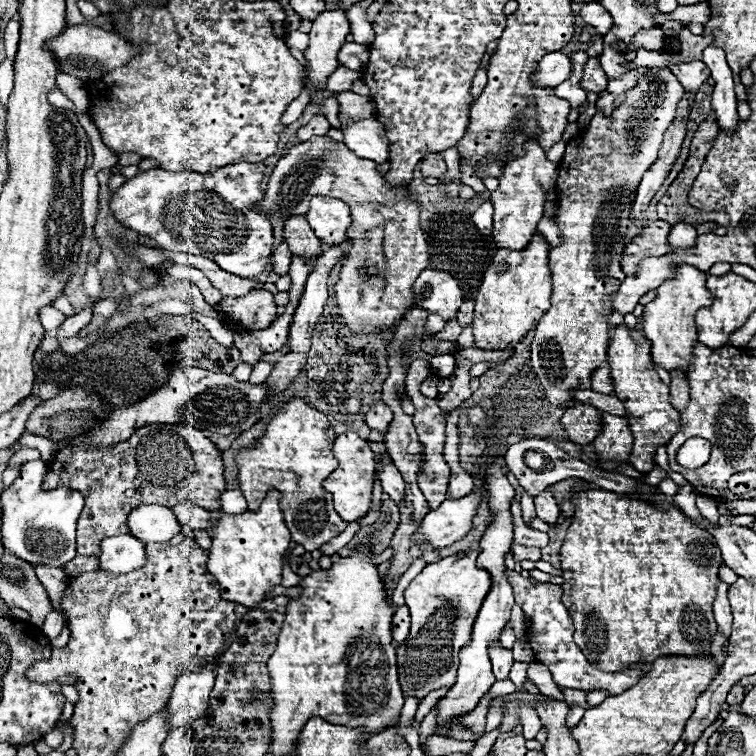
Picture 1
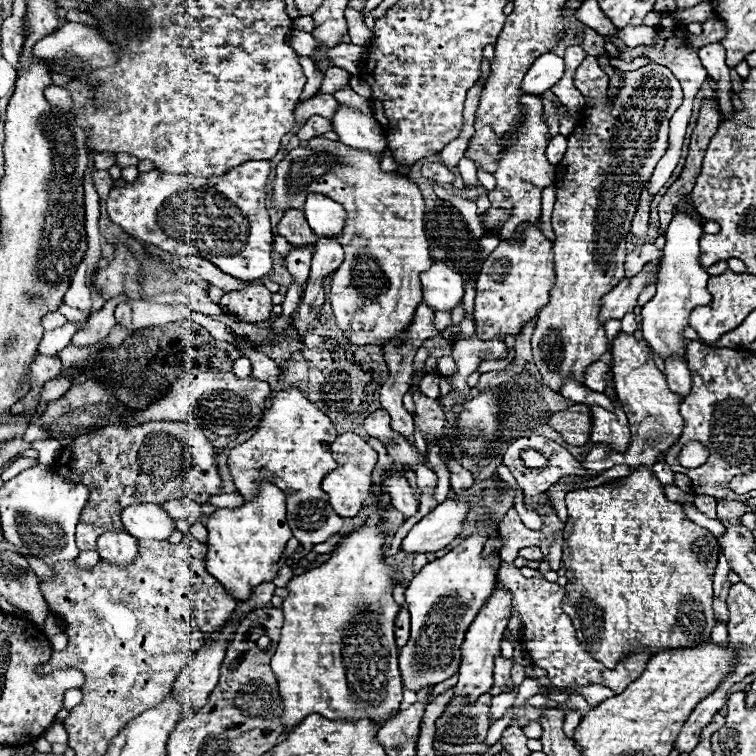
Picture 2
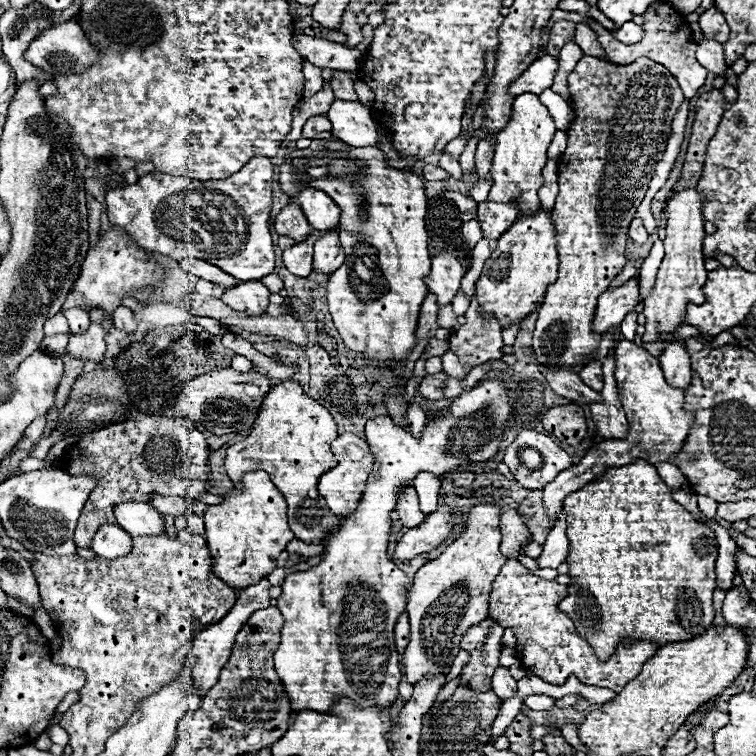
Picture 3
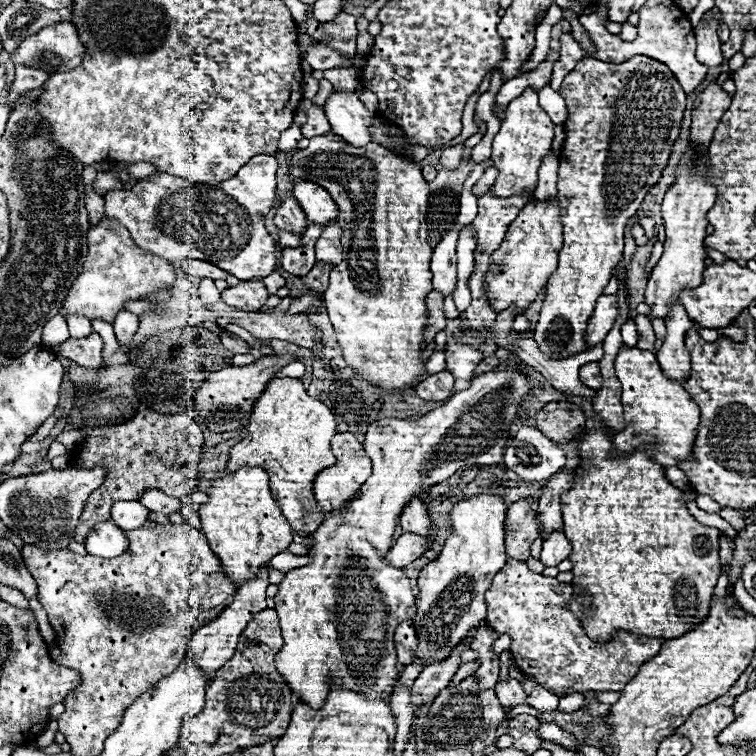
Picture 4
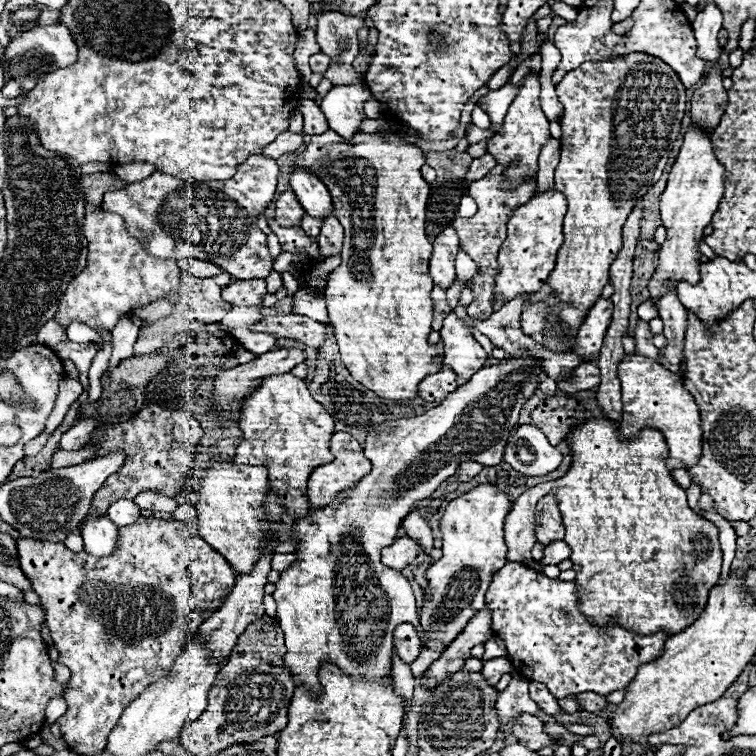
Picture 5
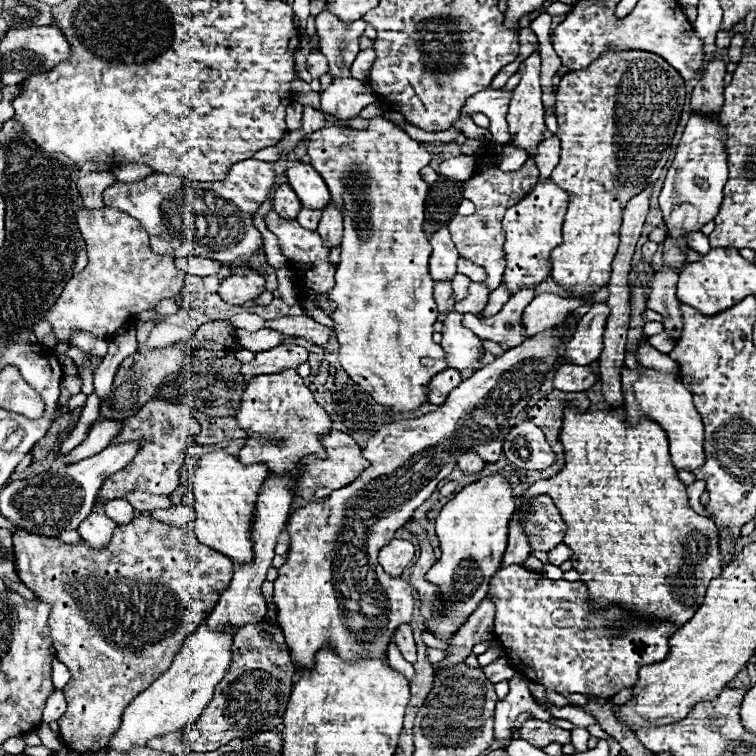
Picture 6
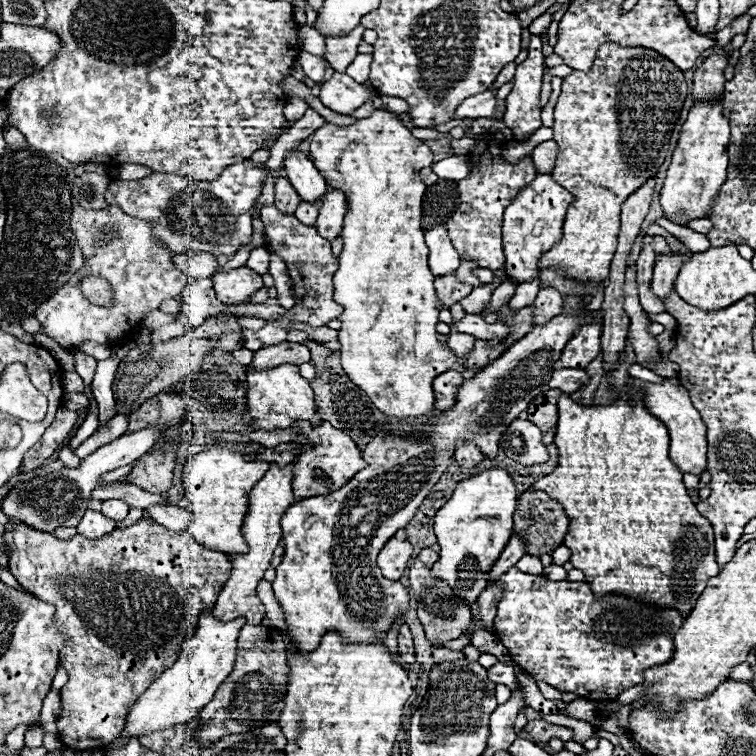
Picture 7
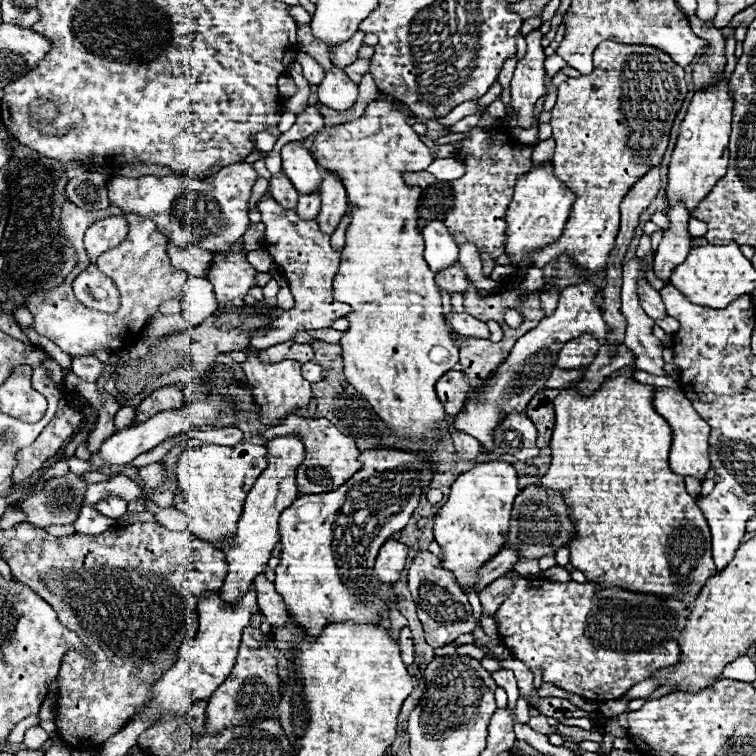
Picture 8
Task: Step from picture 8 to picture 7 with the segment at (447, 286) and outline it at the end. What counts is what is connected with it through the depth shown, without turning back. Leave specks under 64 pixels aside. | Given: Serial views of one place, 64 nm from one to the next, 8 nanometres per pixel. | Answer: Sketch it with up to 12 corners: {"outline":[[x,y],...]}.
{"outline":[[456,276],[434,280],[442,308],[450,308],[468,296],[472,286],[460,284]]}

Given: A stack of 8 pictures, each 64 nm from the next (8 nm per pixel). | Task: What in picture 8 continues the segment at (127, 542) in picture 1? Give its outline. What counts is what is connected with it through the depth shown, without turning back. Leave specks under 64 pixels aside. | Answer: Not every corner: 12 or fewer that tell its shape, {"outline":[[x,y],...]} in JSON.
{"outline":[[82,506],[74,522],[78,534],[98,534],[116,526],[116,520]]}

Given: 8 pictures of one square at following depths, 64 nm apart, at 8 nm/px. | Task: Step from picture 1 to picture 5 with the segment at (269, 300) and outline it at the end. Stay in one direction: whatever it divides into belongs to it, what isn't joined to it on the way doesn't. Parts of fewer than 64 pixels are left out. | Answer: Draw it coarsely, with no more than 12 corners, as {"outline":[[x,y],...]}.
{"outline":[[262,278],[222,288],[232,306],[260,306],[268,292]]}

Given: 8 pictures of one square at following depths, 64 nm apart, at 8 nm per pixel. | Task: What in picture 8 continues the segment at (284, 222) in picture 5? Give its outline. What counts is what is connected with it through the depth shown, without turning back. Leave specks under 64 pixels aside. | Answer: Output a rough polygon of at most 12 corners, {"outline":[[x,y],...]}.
{"outline":[[282,174],[270,180],[272,198],[282,208],[296,208],[298,192]]}

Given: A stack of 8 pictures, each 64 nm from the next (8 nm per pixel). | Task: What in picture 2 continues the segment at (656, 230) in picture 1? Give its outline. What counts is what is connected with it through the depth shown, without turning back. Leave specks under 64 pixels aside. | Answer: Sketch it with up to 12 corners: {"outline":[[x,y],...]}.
{"outline":[[654,242],[636,244],[626,252],[626,278],[646,262],[662,258]]}

